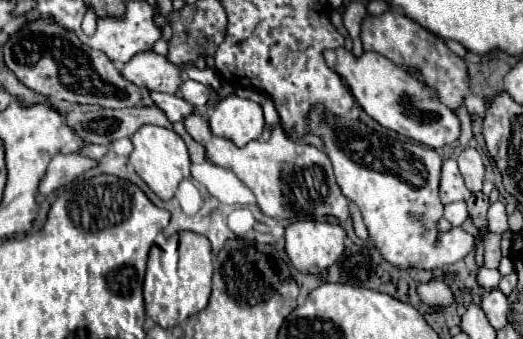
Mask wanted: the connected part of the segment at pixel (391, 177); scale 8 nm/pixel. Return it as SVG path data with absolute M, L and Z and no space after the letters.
M312 108L308 124L312 134L324 140L342 194L358 204L368 228L368 238L386 262L402 270L416 268L434 272L462 260L472 250L474 236L462 228L438 234L438 220L444 212L438 196L444 160L436 150L394 138L390 142L362 122L330 116L326 108Z

